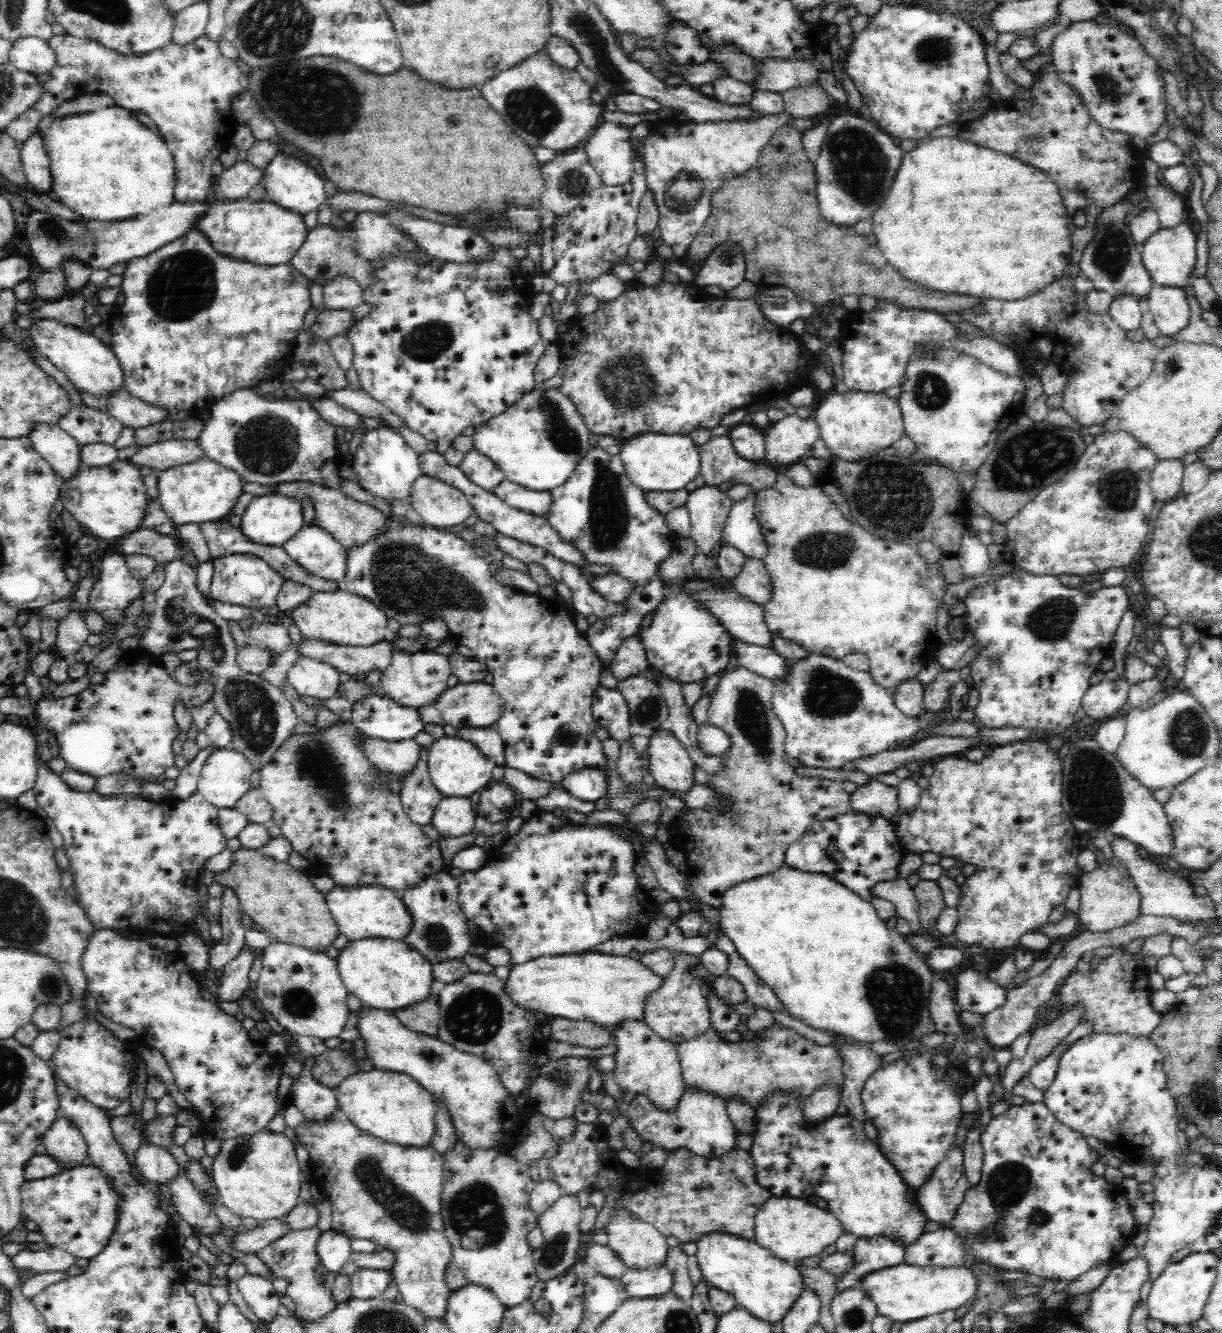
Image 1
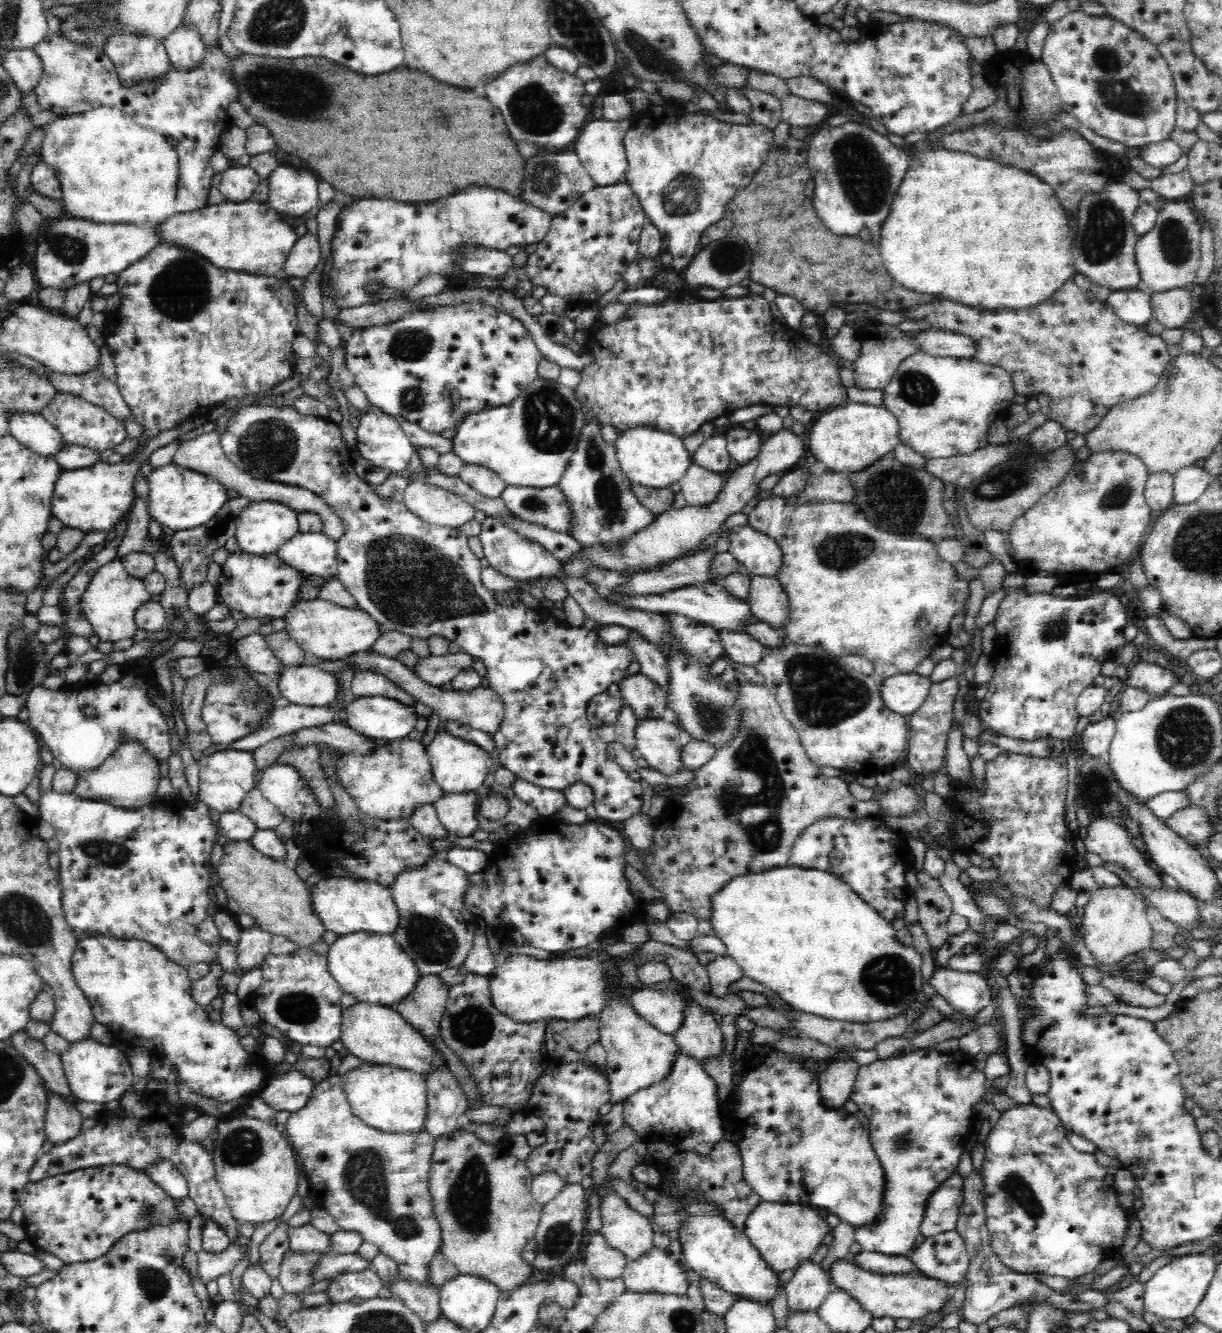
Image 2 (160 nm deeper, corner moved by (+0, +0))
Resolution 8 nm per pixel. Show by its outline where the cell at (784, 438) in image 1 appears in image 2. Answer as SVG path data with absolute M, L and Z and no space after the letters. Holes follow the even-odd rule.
M783 429L774 433L768 440L762 443L758 454L754 460L746 465L741 465L725 476L725 482L716 496L714 502L706 506L690 506L686 504L684 508L671 507L670 510L655 514L654 520L648 527L642 528L639 532L634 532L626 542L616 542L615 544L598 544L598 547L582 547L564 562L560 561L560 576L536 577L529 580L518 581L518 584L505 592L496 592L496 603L507 607L510 603L520 600L520 595L529 592L532 585L541 587L540 579L565 579L566 577L578 577L584 579L592 569L606 569L614 572L626 572L628 569L634 569L636 572L650 570L660 566L662 563L681 559L682 557L697 550L700 543L705 538L713 535L723 526L726 519L736 513L742 513L742 509L762 491L759 490L760 483L766 477L772 476L778 472L793 470L799 466L806 456L806 445L804 440L794 435L792 431Z

